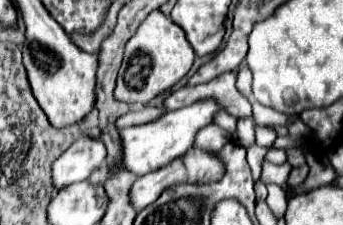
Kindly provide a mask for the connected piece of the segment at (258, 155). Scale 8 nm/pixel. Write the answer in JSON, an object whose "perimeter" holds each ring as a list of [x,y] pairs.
{"perimeter":[[[251,145],[247,149],[247,161],[249,161],[249,167],[251,167],[255,181],[261,179],[261,163],[263,163],[265,153],[267,153],[267,147],[259,147],[259,145]]]}

